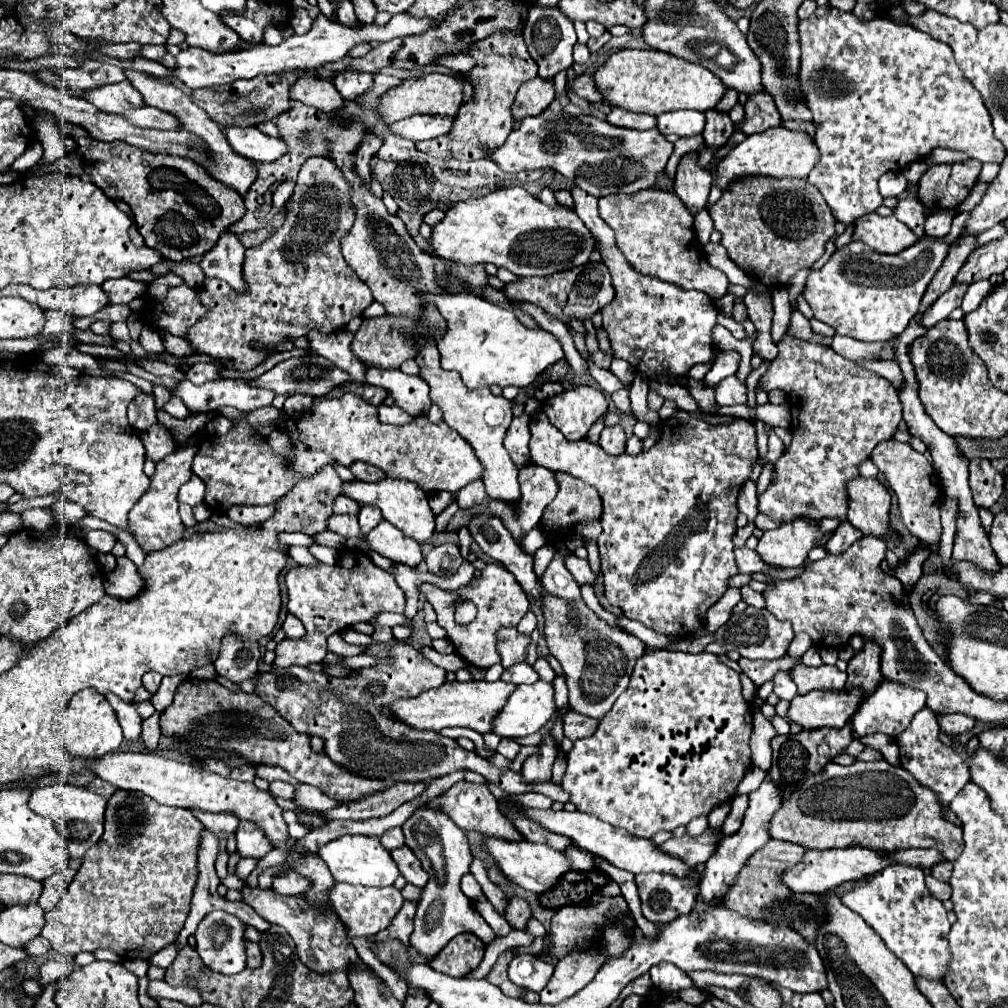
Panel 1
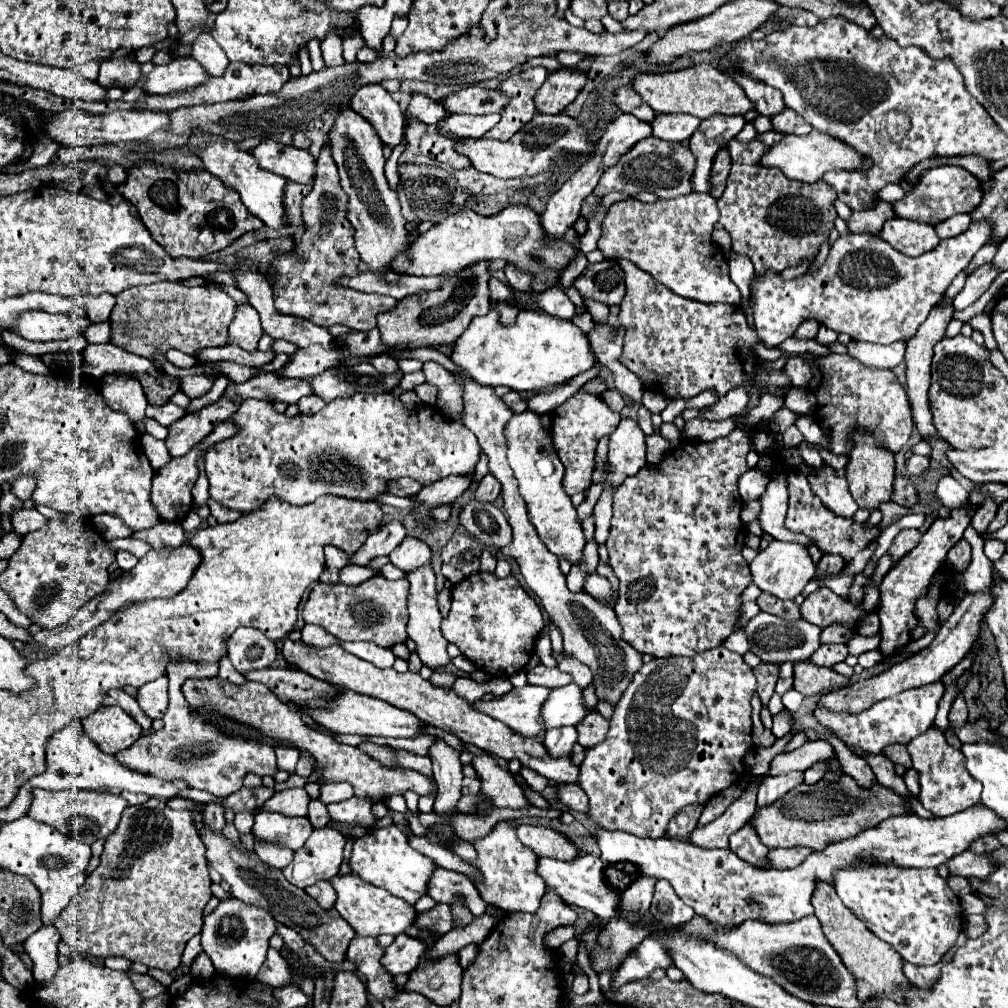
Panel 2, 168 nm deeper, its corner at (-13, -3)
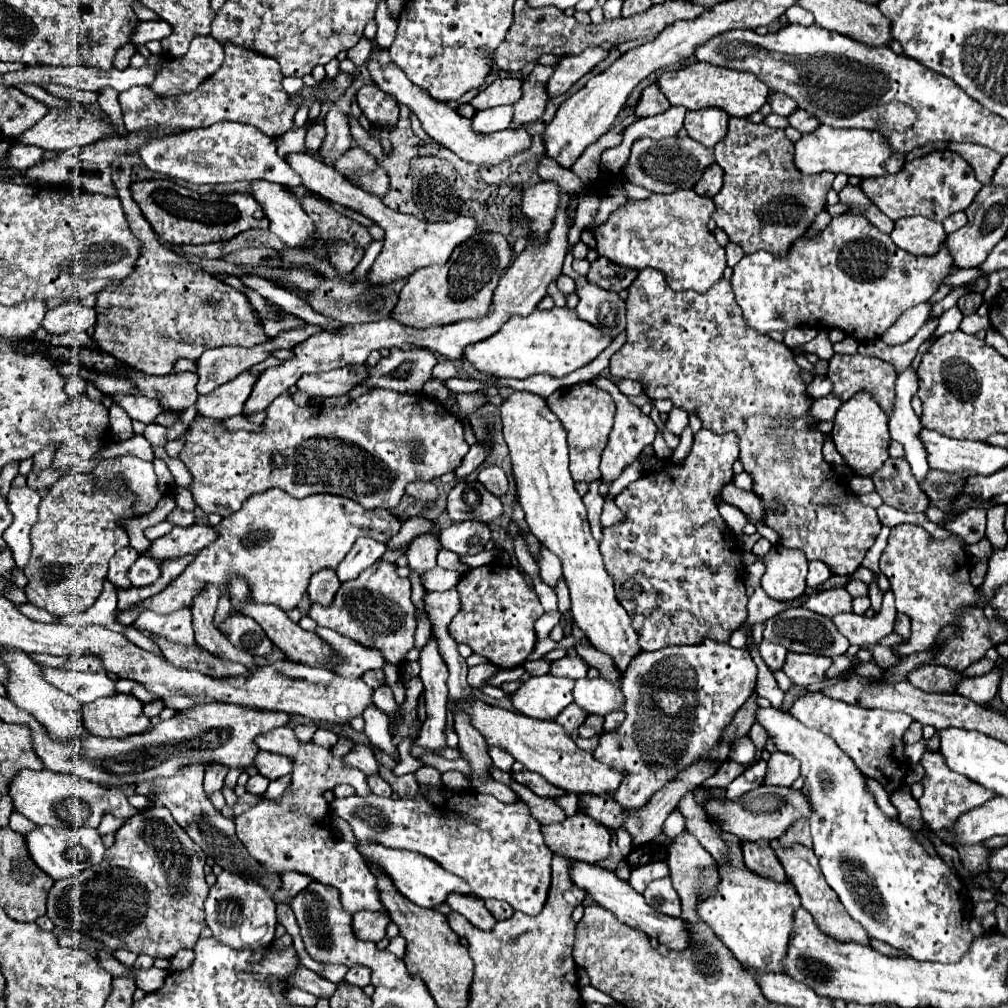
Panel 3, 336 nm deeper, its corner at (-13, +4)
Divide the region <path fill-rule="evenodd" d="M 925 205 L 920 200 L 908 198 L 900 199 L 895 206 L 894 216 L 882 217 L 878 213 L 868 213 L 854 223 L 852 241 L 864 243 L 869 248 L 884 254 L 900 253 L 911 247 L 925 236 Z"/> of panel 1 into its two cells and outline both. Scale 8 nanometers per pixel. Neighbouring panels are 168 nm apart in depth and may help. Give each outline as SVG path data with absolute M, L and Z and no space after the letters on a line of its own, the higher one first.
M908 198L900 199L898 205L895 206L894 216L907 227L912 233L922 239L925 236L925 205L920 200Z
M874 212L857 219L852 241L864 243L880 253L895 254L911 247L919 239L895 216L882 217Z

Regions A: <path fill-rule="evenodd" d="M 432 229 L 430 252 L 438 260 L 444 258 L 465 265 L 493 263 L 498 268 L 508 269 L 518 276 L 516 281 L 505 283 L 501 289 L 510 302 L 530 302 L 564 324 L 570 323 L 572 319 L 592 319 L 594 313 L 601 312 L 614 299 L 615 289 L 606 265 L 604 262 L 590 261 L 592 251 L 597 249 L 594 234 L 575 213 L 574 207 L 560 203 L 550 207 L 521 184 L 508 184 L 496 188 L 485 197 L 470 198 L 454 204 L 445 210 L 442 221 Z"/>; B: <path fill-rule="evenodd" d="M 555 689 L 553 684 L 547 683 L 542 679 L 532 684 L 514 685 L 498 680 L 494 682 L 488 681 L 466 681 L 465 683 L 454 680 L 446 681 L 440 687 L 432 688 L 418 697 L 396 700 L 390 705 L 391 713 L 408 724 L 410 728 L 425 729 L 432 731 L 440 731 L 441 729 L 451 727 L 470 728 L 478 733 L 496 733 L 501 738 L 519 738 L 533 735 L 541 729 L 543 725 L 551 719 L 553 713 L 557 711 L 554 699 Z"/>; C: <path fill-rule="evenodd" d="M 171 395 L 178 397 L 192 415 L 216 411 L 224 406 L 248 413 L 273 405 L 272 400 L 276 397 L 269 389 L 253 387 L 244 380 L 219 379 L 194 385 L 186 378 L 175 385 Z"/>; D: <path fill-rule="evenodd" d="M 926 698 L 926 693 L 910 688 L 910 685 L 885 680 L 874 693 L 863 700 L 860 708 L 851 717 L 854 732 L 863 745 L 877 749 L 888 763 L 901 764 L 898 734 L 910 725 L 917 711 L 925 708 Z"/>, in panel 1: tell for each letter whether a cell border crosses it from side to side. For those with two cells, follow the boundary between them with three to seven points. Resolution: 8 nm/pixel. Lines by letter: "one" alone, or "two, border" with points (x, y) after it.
A: two, border (589, 261), (580, 266), (573, 266), (550, 274), (518, 276)
B: two, border (517, 686), (491, 720), (491, 732)
C: one
D: two, border (859, 738), (862, 735), (868, 735), (873, 732), (881, 732), (896, 738)

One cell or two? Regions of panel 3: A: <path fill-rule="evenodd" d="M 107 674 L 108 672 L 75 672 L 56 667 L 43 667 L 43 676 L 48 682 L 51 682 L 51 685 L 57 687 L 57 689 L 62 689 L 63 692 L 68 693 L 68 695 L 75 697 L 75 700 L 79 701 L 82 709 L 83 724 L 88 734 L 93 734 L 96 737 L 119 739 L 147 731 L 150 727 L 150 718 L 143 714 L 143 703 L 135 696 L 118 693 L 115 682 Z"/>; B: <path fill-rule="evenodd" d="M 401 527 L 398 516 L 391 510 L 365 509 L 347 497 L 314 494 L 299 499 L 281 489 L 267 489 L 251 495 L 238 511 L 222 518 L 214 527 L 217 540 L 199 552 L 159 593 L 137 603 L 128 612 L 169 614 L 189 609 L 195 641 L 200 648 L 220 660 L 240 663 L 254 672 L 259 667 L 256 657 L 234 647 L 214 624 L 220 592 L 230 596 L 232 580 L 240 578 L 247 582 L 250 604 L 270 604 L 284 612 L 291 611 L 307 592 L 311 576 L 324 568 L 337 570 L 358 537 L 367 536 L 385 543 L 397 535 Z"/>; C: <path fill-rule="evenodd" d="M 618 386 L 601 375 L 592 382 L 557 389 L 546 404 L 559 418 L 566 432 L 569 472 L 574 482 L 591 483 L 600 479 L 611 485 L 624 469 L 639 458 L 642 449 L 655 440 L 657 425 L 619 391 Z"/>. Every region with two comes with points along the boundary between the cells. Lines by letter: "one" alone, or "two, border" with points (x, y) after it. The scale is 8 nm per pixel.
A: two, border (118, 694), (101, 697), (81, 704)
B: two, border (220, 591), (213, 585), (206, 587), (193, 600), (191, 609)
C: two, border (591, 382), (606, 390), (615, 404), (612, 428), (608, 433), (599, 461), (601, 477)

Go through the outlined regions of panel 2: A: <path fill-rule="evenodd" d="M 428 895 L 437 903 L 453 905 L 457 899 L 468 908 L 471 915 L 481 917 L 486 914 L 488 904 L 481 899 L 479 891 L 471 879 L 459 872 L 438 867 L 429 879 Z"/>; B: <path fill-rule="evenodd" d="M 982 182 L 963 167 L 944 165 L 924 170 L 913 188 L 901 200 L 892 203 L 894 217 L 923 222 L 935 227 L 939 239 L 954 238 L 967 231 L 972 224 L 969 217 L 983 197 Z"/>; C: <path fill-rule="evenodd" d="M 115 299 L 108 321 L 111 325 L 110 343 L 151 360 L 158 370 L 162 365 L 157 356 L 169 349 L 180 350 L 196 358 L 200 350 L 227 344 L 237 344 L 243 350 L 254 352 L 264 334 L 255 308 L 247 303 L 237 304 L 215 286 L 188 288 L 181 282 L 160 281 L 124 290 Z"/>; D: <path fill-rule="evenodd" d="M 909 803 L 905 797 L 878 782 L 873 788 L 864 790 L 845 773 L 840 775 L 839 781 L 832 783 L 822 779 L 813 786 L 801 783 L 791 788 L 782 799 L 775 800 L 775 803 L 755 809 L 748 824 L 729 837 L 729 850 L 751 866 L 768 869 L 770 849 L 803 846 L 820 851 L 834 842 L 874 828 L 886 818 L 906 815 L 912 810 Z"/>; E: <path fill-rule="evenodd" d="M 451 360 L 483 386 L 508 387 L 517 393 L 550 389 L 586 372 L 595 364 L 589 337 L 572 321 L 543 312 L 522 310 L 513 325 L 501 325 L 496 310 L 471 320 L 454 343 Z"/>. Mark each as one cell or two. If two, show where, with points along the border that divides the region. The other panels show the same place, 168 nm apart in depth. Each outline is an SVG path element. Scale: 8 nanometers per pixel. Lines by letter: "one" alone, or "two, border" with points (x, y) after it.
A: one
B: two, border (968, 214), (964, 212), (955, 213), (934, 226)
C: two, border (238, 304), (235, 309), (234, 318), (228, 326), (229, 343)
D: two, border (748, 824), (753, 828), (758, 839), (769, 849)
E: one

